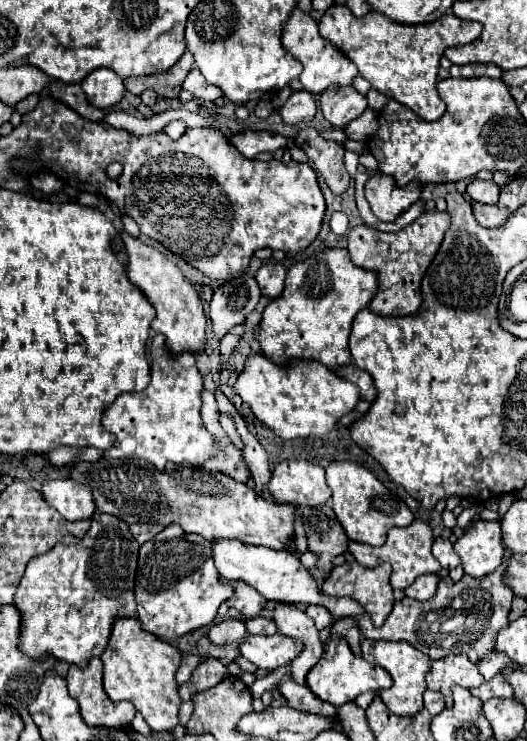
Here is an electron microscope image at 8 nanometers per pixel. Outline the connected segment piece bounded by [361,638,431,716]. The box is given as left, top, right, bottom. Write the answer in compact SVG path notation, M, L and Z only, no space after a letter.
M363 638L361 640L361 650L363 650L363 658L367 662L385 668L393 678L393 686L389 690L377 692L379 698L385 702L385 706L397 716L413 716L413 714L417 714L423 708L423 692L427 690L425 674L431 668L429 656L419 652L411 644L401 642L401 640L399 642L373 642L369 638Z

